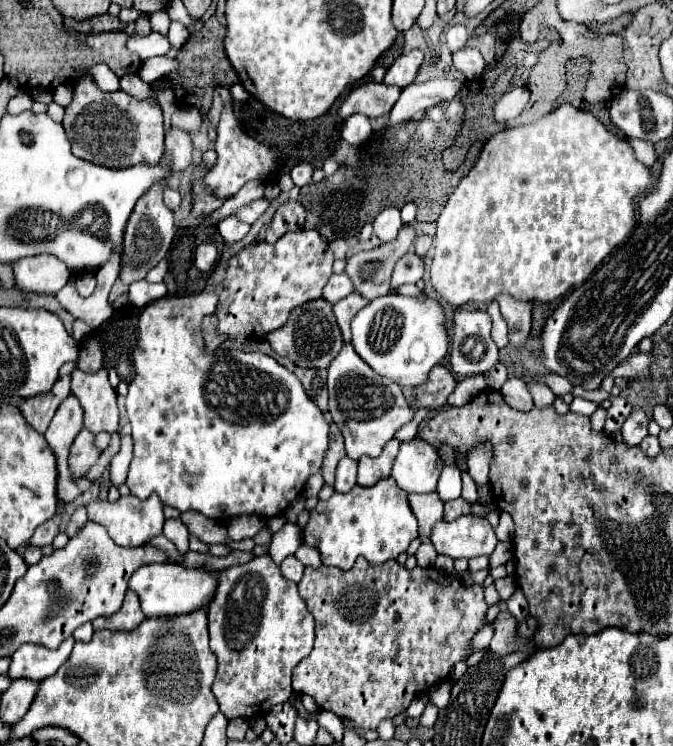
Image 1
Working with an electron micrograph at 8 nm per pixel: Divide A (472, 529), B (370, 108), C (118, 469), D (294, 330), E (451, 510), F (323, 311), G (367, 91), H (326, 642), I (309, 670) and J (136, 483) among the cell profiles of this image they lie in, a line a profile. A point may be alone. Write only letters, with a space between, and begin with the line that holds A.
A
B G
C
D F
E
H I
J

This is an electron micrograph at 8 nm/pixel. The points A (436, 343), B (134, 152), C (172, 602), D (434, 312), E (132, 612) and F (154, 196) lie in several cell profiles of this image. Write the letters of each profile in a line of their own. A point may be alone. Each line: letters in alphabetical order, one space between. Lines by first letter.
A D
B
C
E
F

